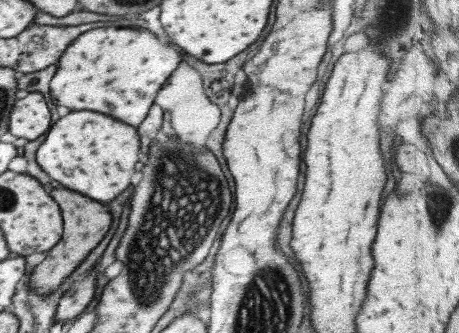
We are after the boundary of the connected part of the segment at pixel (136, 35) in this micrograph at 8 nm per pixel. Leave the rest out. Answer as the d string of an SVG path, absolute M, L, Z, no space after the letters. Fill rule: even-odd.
M114 26L88 30L62 54L50 84L52 100L70 110L96 110L130 126L138 126L180 60L182 56L174 46L168 46L148 30Z

